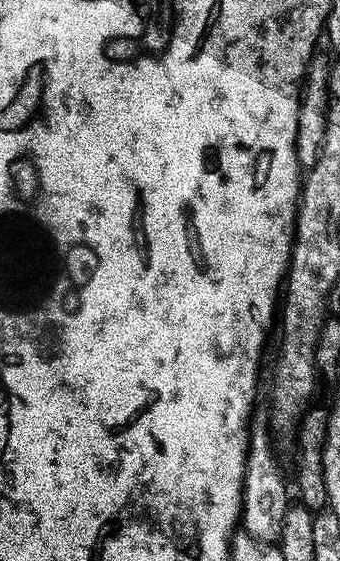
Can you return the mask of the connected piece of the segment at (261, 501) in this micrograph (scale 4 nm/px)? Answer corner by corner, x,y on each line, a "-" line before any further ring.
257,425
250,429
250,448
246,450
246,483
242,492
240,523
250,537
274,543
281,538
284,527
284,511
288,504
286,481
282,478
282,465
274,454
273,443
270,442
271,430

